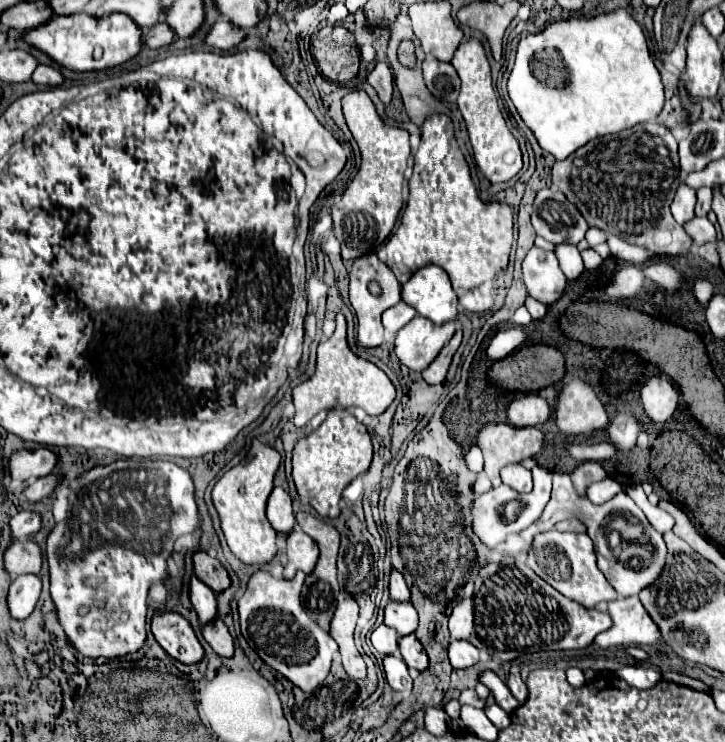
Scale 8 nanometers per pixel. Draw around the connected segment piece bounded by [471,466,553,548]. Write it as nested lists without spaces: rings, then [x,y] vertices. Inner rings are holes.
[[[535,466],[535,488],[529,492],[529,494],[517,494],[517,492],[511,492],[509,486],[501,484],[499,488],[491,488],[489,492],[473,498],[471,502],[471,516],[473,516],[473,532],[475,536],[487,546],[487,548],[495,548],[497,544],[505,542],[505,538],[509,534],[515,534],[515,532],[521,532],[525,530],[527,526],[531,526],[543,512],[545,504],[549,502],[549,494],[551,494],[551,472],[541,468],[541,466]],[[509,504],[515,504],[513,510],[509,510]]]

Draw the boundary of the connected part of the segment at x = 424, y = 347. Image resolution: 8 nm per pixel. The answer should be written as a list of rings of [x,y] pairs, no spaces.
[[[415,316],[407,326],[397,332],[395,354],[407,368],[421,372],[425,370],[441,348],[453,338],[455,322],[435,324],[423,316]]]

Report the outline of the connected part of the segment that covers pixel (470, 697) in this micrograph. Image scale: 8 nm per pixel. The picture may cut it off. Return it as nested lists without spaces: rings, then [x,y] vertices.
[[[463,690],[461,696],[459,696],[459,702],[461,704],[471,704],[475,708],[485,708],[487,706],[487,700],[481,700],[475,690]]]

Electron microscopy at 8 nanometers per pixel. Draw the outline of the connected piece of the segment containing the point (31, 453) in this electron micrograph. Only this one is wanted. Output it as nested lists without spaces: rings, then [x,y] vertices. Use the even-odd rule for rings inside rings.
[[[41,446],[37,450],[19,450],[11,456],[9,468],[13,480],[29,480],[29,478],[41,478],[53,472],[57,464],[57,456]]]

